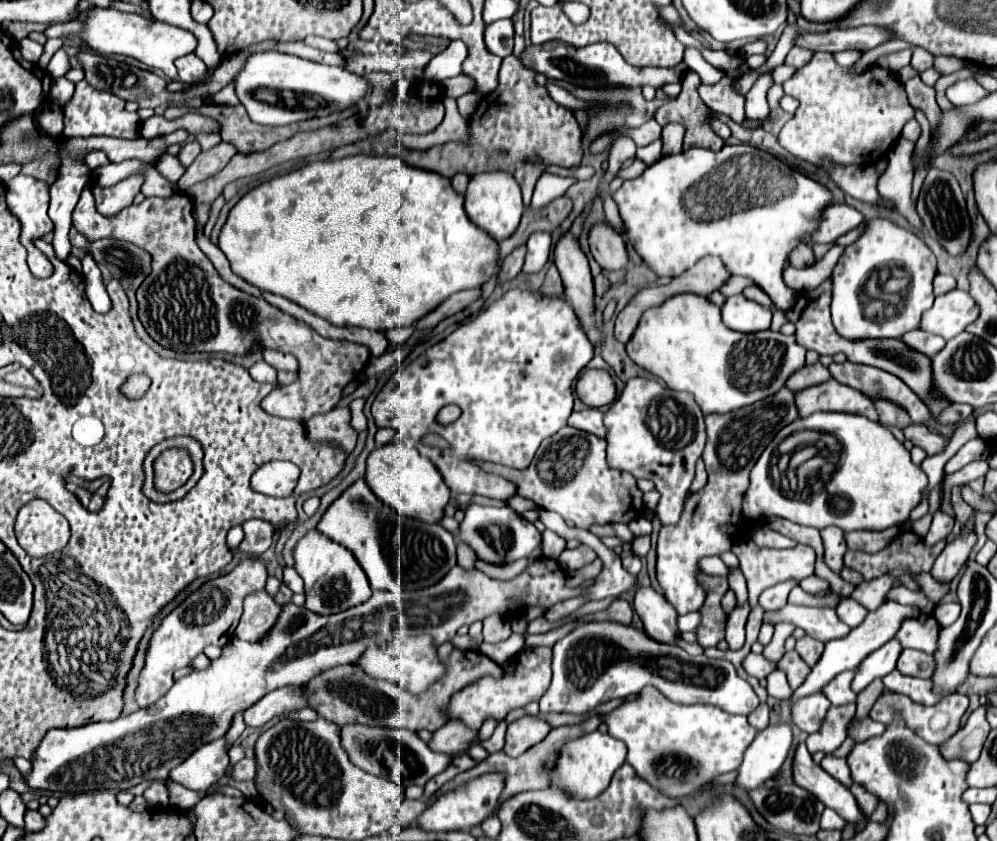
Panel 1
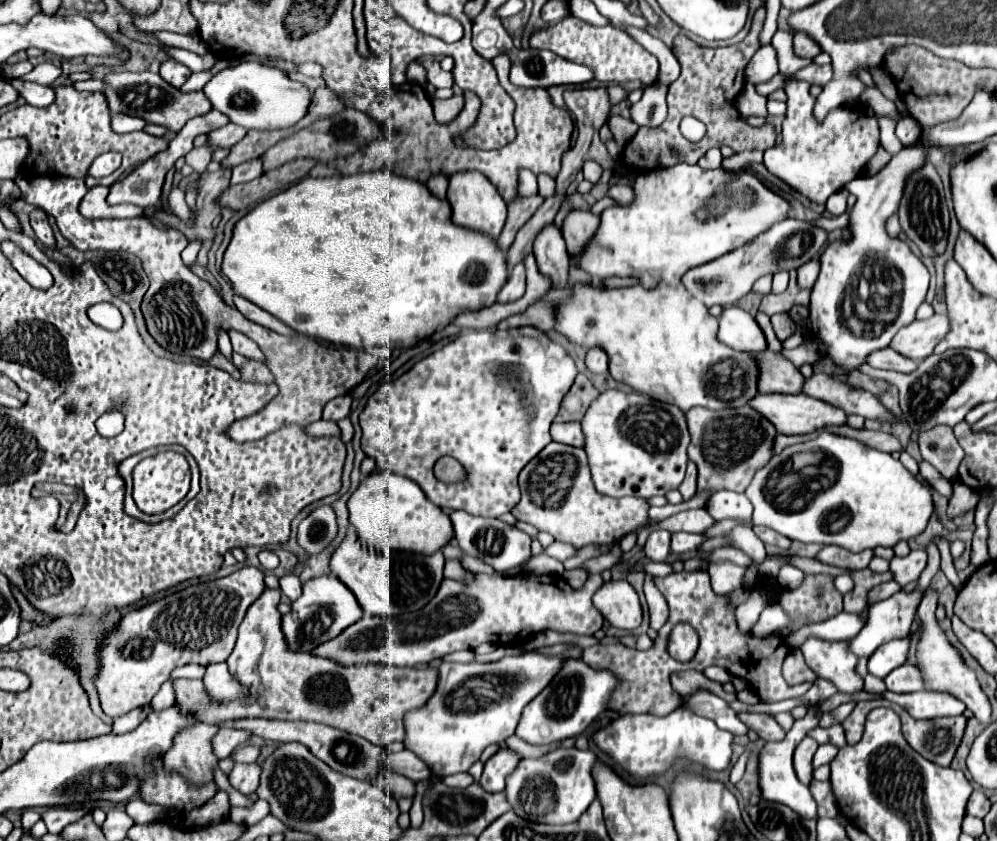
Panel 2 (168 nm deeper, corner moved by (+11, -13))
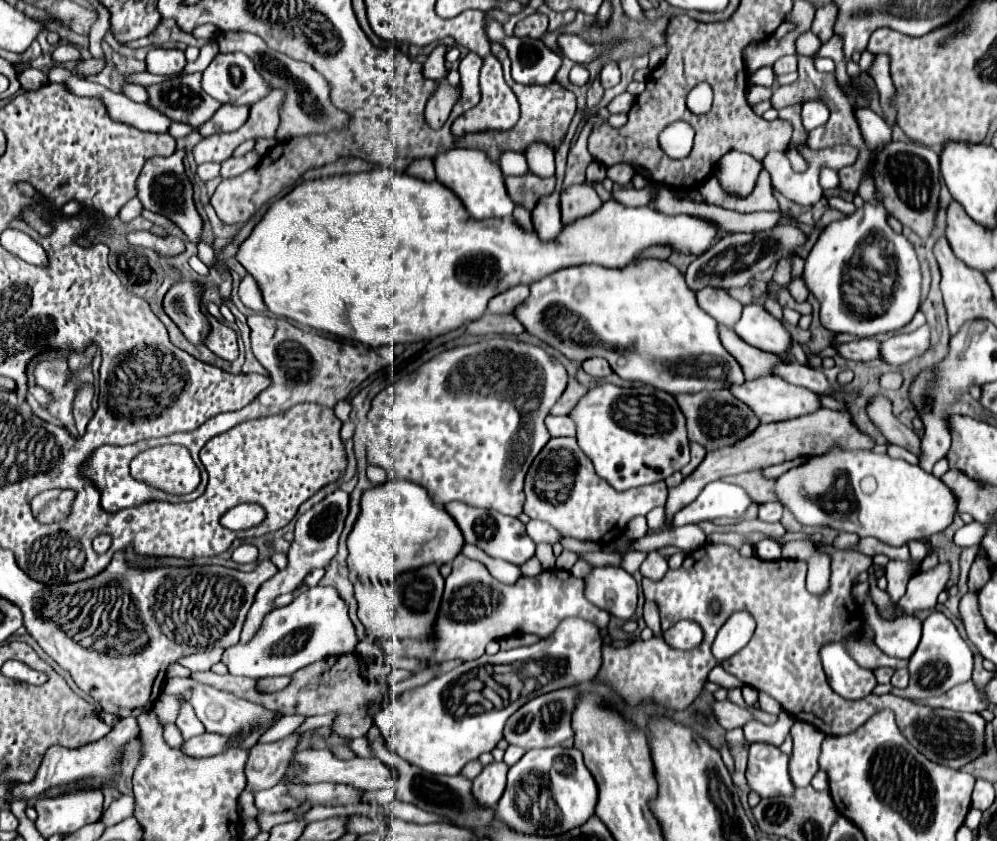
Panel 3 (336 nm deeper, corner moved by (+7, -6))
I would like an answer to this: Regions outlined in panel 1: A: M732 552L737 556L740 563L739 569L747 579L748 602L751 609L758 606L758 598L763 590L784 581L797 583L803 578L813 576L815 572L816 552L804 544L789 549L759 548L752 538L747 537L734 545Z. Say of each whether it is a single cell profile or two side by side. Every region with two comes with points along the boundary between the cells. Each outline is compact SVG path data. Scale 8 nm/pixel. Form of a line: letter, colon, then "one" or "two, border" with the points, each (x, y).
A: one

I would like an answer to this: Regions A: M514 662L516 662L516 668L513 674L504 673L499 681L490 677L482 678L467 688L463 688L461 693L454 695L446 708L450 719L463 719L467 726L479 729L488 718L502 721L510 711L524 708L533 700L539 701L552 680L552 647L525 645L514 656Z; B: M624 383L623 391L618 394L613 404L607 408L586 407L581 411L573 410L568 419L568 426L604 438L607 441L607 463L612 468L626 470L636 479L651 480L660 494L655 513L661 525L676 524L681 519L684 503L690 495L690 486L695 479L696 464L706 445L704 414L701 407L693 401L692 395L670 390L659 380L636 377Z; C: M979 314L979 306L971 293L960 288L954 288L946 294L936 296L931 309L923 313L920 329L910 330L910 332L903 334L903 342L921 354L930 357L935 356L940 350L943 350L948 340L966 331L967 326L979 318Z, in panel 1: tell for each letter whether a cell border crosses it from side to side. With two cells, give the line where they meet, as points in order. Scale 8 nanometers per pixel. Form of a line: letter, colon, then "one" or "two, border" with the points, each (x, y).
A: one
B: two, border (606, 408), (603, 416), (603, 422), (606, 427), (605, 438)
C: two, border (920, 329), (938, 334), (947, 341)

